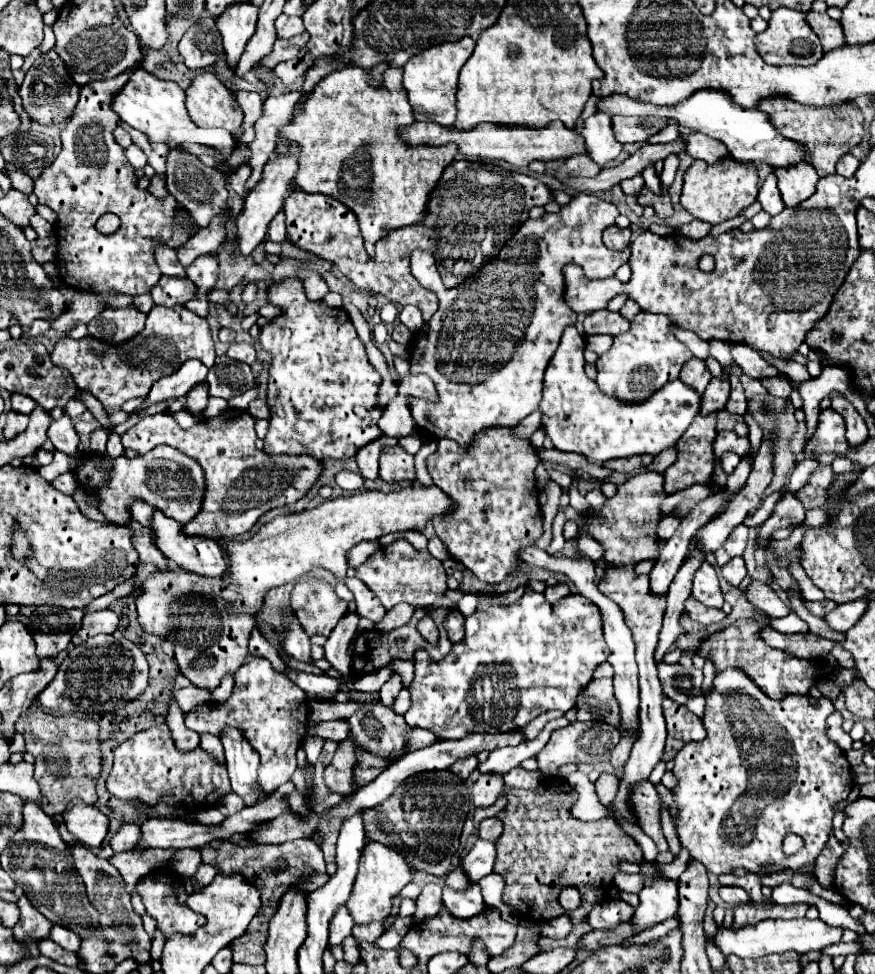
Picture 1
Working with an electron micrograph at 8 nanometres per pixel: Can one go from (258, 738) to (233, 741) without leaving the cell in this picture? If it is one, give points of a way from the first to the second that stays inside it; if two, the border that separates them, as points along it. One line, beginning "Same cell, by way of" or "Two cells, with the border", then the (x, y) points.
Two cells, with the border (220, 738), (227, 728), (240, 730), (244, 739), (252, 745), (253, 750), (257, 751), (257, 754), (260, 756), (260, 768), (257, 774), (259, 795)

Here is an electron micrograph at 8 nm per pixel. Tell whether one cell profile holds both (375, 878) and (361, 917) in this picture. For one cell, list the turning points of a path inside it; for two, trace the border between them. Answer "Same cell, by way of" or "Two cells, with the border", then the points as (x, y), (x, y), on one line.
Same cell, by way of (366, 896)

